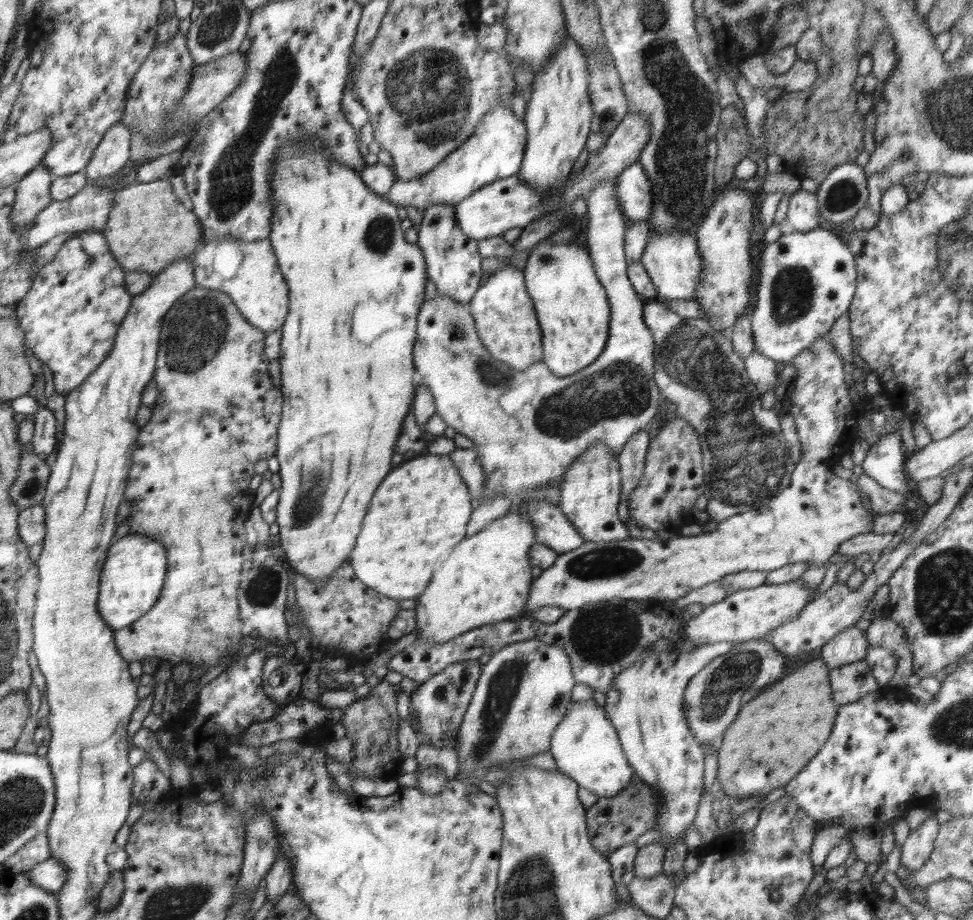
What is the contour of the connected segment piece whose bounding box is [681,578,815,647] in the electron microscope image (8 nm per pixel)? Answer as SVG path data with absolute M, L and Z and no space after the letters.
M798 578L792 580L792 582L786 582L786 584L762 584L762 586L757 586L757 588L740 590L735 594L730 594L727 598L720 600L720 602L705 606L700 612L700 615L694 617L686 616L686 628L681 631L694 647L724 641L740 643L742 641L762 638L768 631L780 627L784 623L788 623L794 617L798 617L800 610L810 604L811 600L814 600L811 595L815 590L807 589L805 586L806 584L804 584L802 579Z

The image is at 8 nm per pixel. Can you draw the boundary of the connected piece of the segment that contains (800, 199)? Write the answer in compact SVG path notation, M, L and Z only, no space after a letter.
M800 188L792 194L784 222L789 230L798 232L818 228L820 214L816 193Z

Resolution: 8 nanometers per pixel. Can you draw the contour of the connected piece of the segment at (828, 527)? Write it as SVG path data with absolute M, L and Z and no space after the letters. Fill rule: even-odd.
M830 330L816 339L810 347L802 349L788 363L796 367L797 375L790 382L784 400L790 404L788 414L793 416L796 424L802 459L793 467L792 480L787 488L781 487L768 504L749 511L743 509L732 518L718 523L717 530L712 533L686 537L676 534L666 541L658 538L628 538L614 542L585 542L576 550L560 554L550 568L543 570L538 578L533 579L523 615L528 615L542 606L558 606L569 611L590 603L612 601L614 598L639 603L648 600L676 601L692 590L741 570L767 573L794 562L824 566L844 542L865 533L873 533L876 514L868 513L862 506L859 487L849 480L836 477L833 470L822 464L824 460L834 460L834 456L837 456L838 438L842 438L844 432L850 432L851 426L856 426L859 418L848 385L844 381L842 357L838 351L834 351L834 345L830 343Z

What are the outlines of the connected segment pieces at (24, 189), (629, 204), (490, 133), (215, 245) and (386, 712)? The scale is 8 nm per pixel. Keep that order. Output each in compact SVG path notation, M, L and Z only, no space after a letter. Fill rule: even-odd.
M40 164L18 182L15 206L12 206L12 227L31 227L37 214L51 201L52 181L50 171Z
M636 161L630 167L624 167L616 177L616 198L620 200L619 206L627 219L648 220L652 209L652 188L646 172Z
M498 103L490 113L484 114L462 147L448 154L424 176L408 181L397 179L385 196L398 206L412 205L422 212L436 203L456 204L487 184L516 175L524 160L526 142L525 120L513 114L511 104Z
M232 237L212 239L190 261L194 264L196 287L228 293L244 319L264 334L283 328L289 309L289 290L270 239L252 242Z
M382 679L368 696L357 699L342 710L340 722L346 727L346 739L352 742L354 761L346 767L348 776L366 776L393 780L401 773L400 751L398 750L397 731L399 716L396 711L397 687Z

